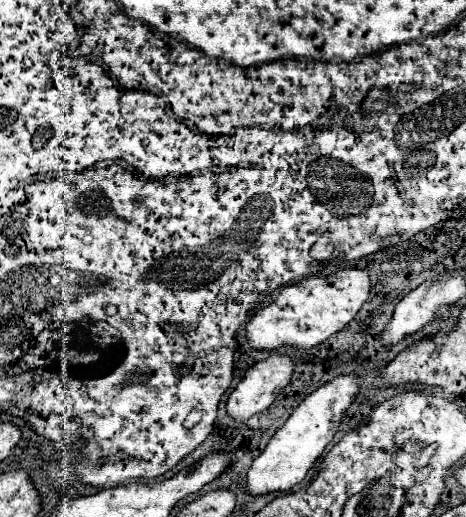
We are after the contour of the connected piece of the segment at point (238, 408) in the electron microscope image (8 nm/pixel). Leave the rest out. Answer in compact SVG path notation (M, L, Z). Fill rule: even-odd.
M272 354L266 360L258 360L254 366L250 366L250 370L242 378L242 382L230 394L228 414L238 422L246 422L250 416L266 410L276 400L276 396L290 384L292 374L294 374L294 358L290 358L286 354Z

